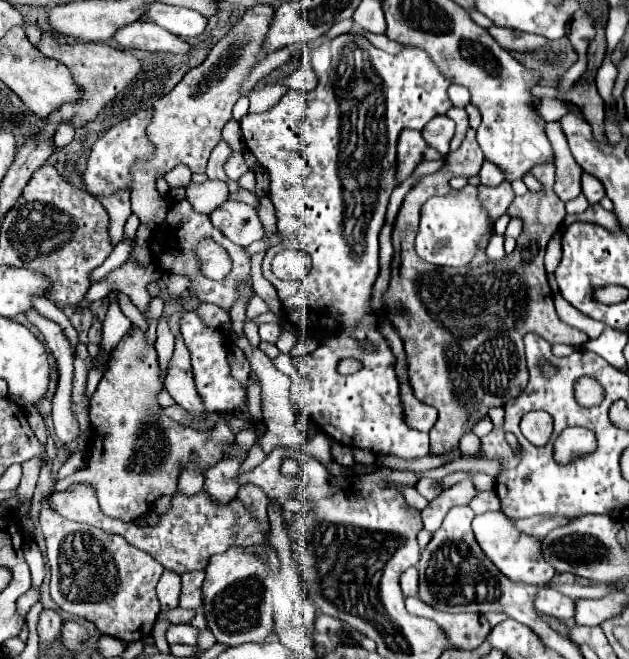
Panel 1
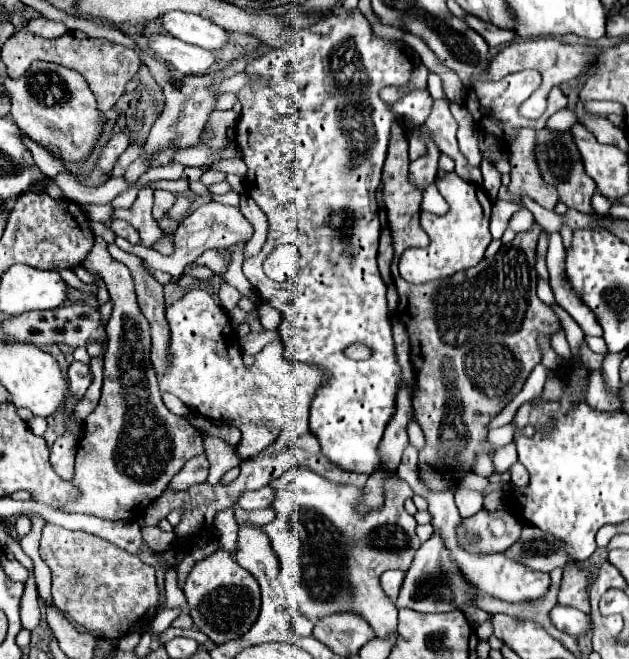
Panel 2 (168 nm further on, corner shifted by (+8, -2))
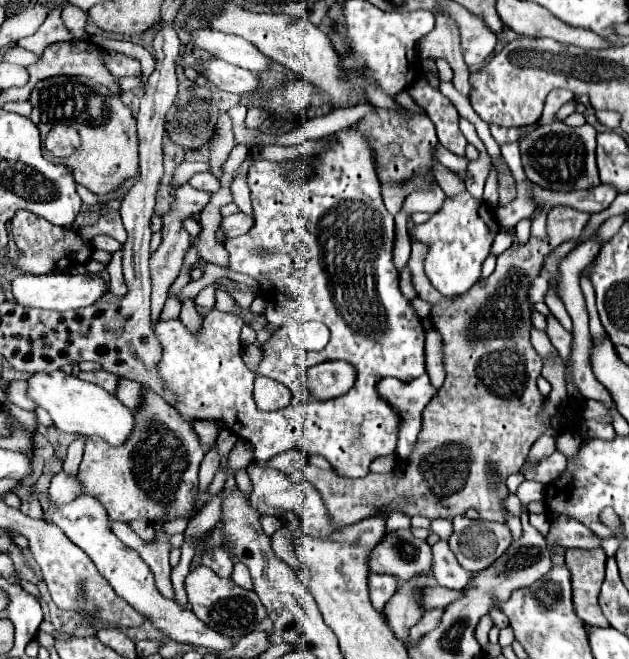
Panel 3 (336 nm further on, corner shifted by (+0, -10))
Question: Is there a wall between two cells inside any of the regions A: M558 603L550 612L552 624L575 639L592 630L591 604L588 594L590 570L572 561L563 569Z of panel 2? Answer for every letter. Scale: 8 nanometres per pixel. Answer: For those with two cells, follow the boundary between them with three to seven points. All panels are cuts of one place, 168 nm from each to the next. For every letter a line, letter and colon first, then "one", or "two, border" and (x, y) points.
A: two, border (558, 603), (572, 605), (590, 615)

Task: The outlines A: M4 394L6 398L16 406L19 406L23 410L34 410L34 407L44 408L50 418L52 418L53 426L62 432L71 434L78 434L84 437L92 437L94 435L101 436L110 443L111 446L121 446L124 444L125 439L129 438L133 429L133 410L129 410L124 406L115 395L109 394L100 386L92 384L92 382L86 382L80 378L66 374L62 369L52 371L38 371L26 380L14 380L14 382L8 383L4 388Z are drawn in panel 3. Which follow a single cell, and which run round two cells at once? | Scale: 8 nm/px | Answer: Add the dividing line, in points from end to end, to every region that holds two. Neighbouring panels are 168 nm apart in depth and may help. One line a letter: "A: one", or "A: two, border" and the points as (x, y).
A: two, border (25, 381), (24, 393), (35, 406)

